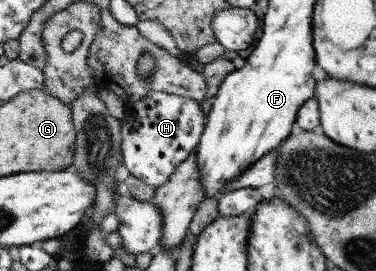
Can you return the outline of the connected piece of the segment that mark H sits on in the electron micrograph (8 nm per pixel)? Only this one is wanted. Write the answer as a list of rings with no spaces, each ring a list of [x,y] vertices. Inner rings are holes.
[[[151,92],[151,94],[145,94],[143,98],[128,105],[125,116],[120,122],[123,164],[135,178],[139,178],[141,182],[157,189],[159,186],[163,186],[171,178],[171,174],[175,173],[177,166],[181,162],[185,162],[185,158],[189,158],[189,154],[196,150],[201,134],[203,134],[206,118],[200,102],[196,100],[176,94]]]

